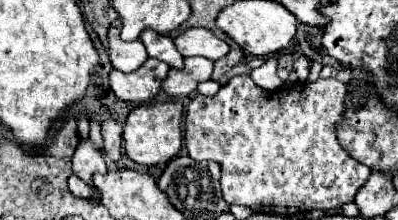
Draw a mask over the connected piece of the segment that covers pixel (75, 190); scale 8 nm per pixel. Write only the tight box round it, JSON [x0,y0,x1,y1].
[69,176,97,198]

